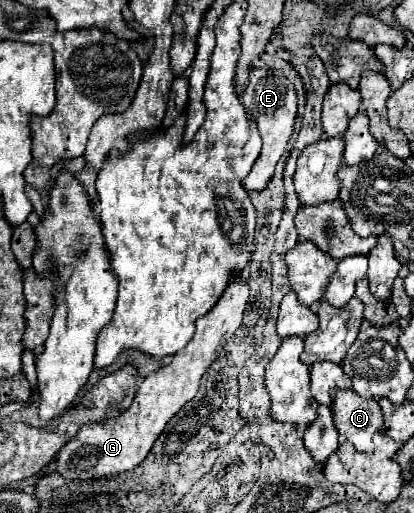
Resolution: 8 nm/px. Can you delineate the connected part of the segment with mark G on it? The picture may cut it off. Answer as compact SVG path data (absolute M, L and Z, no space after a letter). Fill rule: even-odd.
M236 278L230 288L222 294L218 304L196 322L196 334L184 350L174 354L172 362L160 368L156 374L142 380L132 406L118 418L110 418L102 424L86 424L80 432L58 452L56 472L66 480L92 480L108 478L128 470L134 470L152 450L156 438L162 434L170 418L194 398L200 386L202 374L220 356L226 342L234 336L242 324L244 308L248 302L248 286L244 278Z

